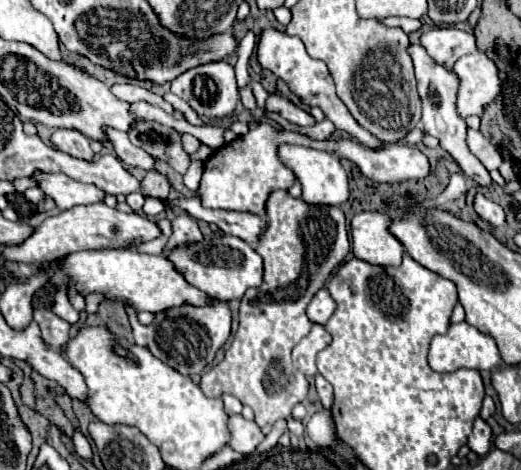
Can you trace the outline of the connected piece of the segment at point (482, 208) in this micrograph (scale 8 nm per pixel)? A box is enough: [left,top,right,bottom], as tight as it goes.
[473,192,505,226]

